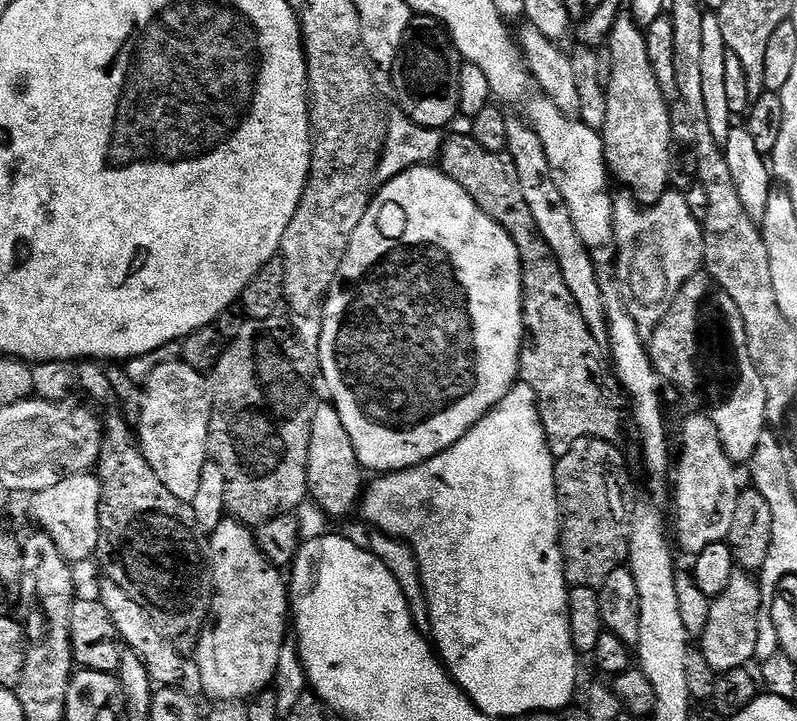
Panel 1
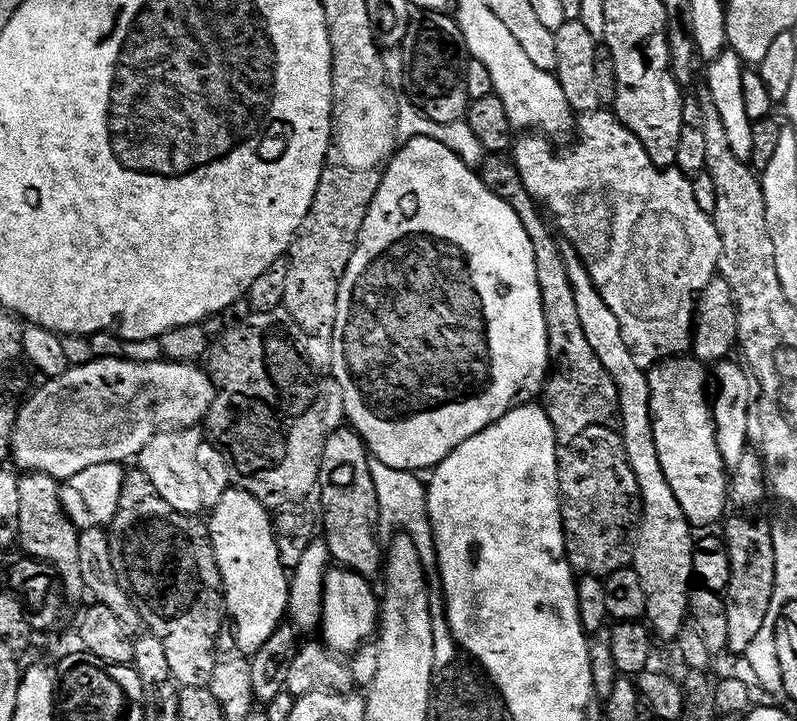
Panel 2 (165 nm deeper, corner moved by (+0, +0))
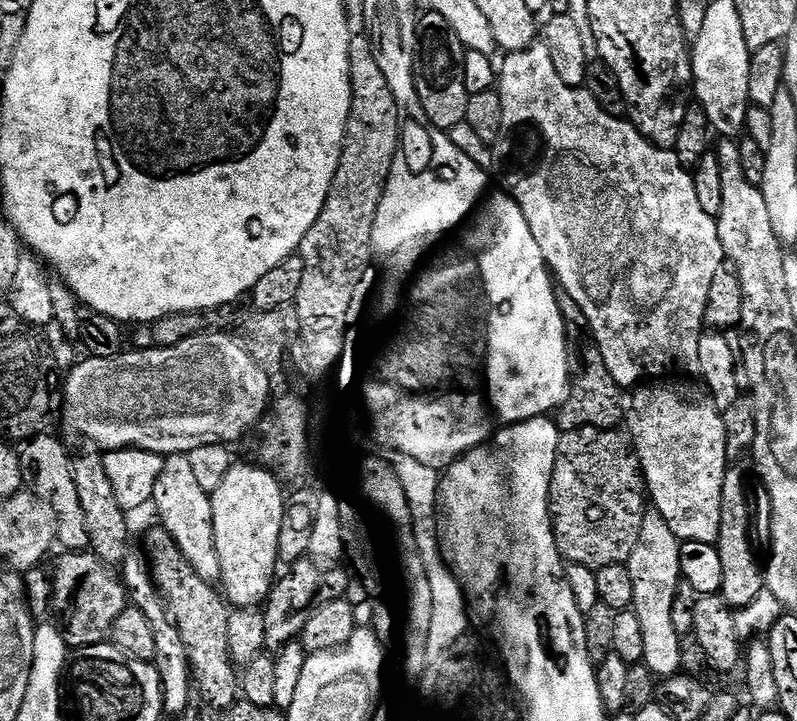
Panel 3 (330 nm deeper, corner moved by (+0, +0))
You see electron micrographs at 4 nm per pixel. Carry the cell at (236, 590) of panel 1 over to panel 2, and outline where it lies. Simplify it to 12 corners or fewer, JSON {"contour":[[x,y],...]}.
{"contour":[[241,488],[211,509],[233,649],[285,623],[272,516]]}

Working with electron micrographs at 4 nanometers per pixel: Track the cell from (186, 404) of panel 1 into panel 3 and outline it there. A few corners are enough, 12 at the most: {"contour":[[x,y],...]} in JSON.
{"contour":[[186,462],[165,467],[151,503],[205,582],[219,581],[212,501]]}

